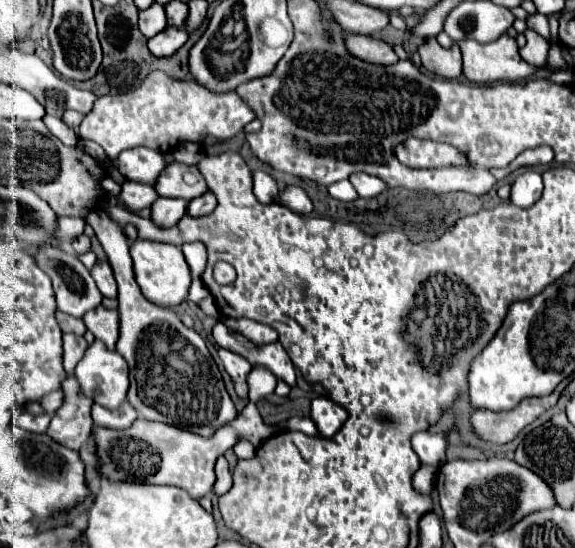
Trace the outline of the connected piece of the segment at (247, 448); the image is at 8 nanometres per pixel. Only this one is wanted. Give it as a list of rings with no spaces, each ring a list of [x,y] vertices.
[[[240,439],[240,441],[234,445],[234,453],[236,453],[238,459],[250,459],[250,457],[256,455],[256,447],[254,447],[250,441]]]

